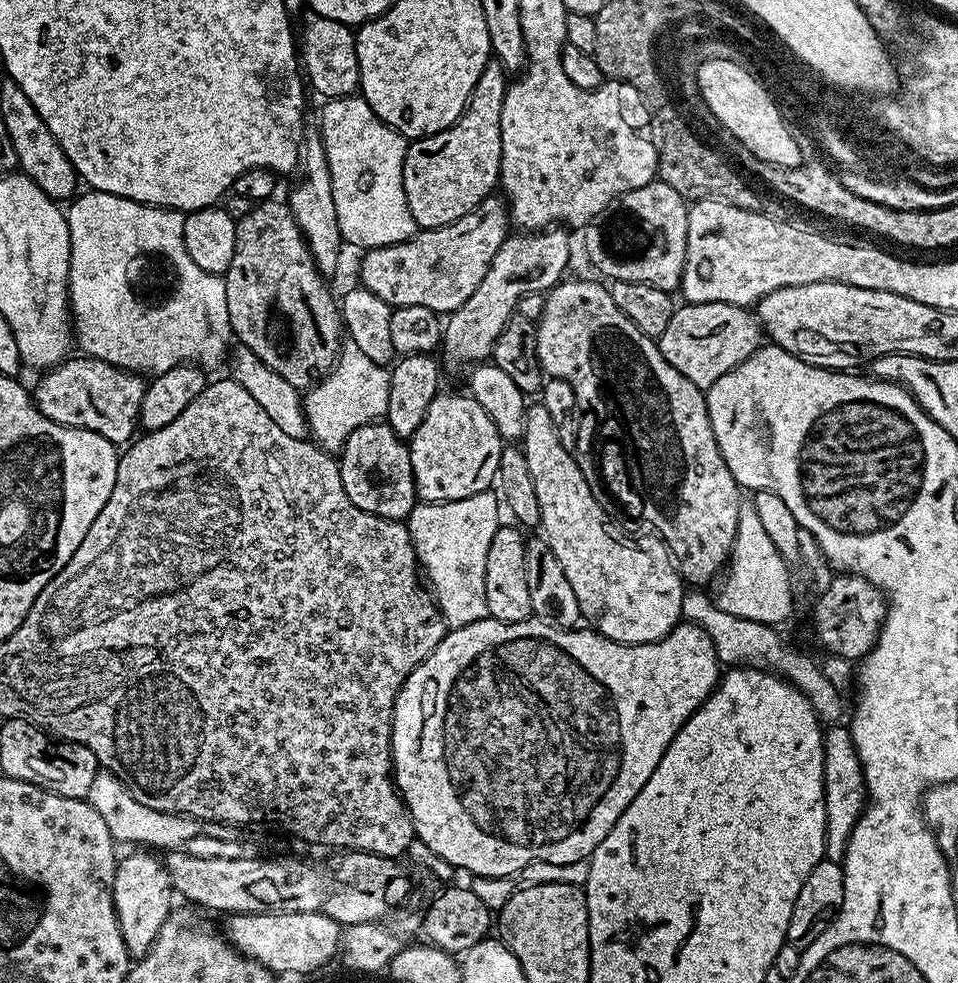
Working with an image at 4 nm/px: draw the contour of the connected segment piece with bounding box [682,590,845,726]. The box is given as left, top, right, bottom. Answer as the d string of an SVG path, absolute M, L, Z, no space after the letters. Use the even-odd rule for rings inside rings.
M685 591L682 598L682 617L685 621L697 624L699 628L706 630L706 634L710 634L721 665L772 672L775 676L781 676L805 696L810 706L814 706L821 725L831 726L845 719L844 700L840 697L843 696L841 689L831 685L830 678L826 678L823 667L817 661L815 664L806 653L799 652L790 641L783 640L780 637L779 627L728 614L719 608L711 595L708 597L704 592L707 591Z

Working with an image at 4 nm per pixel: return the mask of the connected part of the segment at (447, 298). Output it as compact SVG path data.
M493 194L458 222L417 231L401 244L367 249L360 264L359 283L393 308L426 306L438 314L447 314L458 310L478 290L490 262L494 262L494 254L509 235L508 205L503 195Z

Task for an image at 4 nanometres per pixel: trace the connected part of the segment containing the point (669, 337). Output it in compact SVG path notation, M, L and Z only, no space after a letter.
M706 302L705 304L681 303L673 311L666 330L658 337L660 352L694 386L706 390L722 374L734 370L746 358L756 353L762 344L762 329L759 320L747 307L726 302Z

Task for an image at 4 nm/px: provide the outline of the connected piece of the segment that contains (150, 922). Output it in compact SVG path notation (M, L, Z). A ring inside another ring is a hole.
M148 850L129 852L132 853L116 865L112 897L118 926L122 930L122 942L126 942L129 957L139 958L148 953L150 946L154 946L158 930L162 930L162 922L166 922L174 907L174 893L163 859L159 855Z

